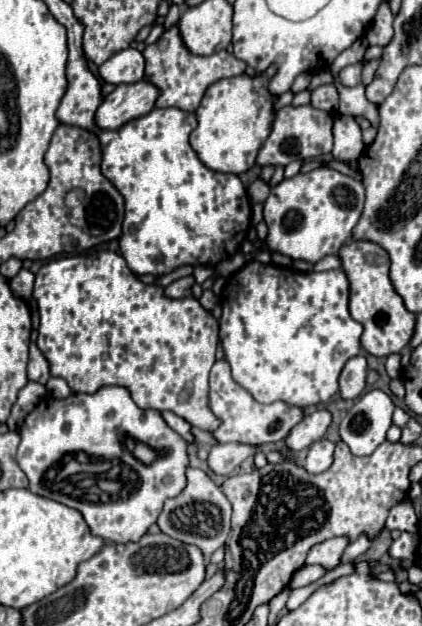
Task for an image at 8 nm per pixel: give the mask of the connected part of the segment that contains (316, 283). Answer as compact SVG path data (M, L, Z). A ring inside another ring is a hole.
M255 260L245 264L235 276L231 276L225 296L221 298L223 314L219 320L219 338L223 340L233 380L263 404L281 400L291 406L307 408L327 402L339 390L337 378L345 362L361 352L359 338L363 334L363 326L351 318L347 302L349 282L343 270L297 272L293 268L261 264Z

